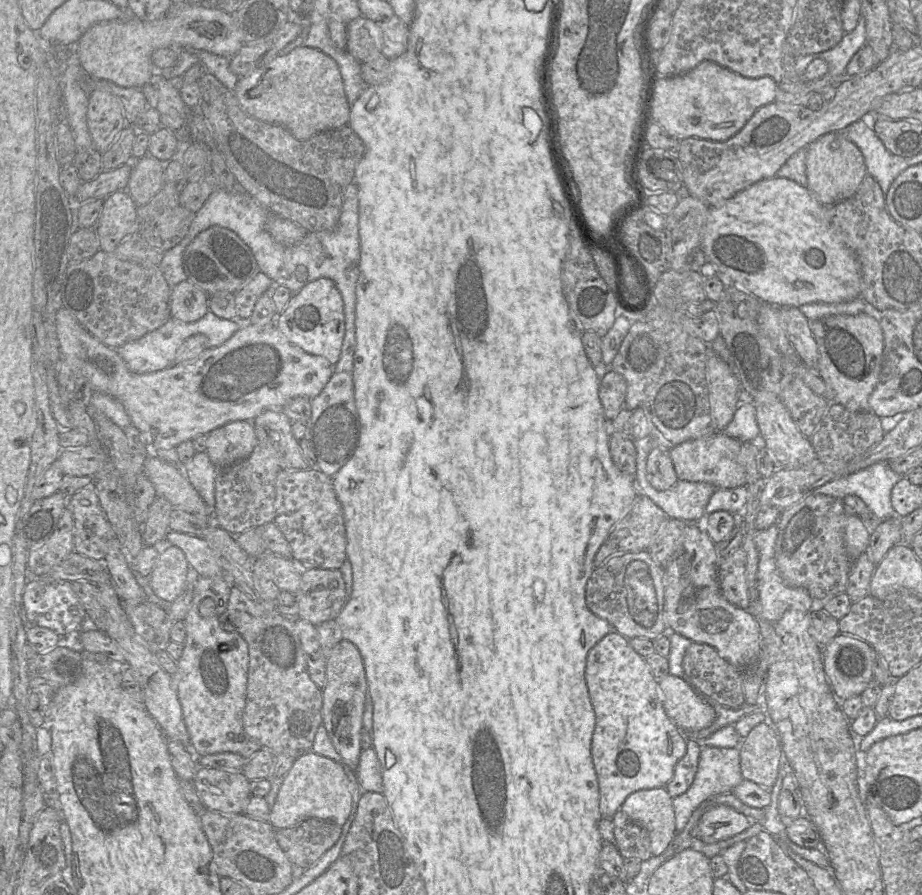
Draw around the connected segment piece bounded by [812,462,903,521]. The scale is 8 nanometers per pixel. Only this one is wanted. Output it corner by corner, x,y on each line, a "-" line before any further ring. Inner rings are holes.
877,462
855,473
833,479
812,493
841,500
847,495
856,495
865,502
871,515
877,521
882,521
895,514
891,504
891,491
902,477
887,462

